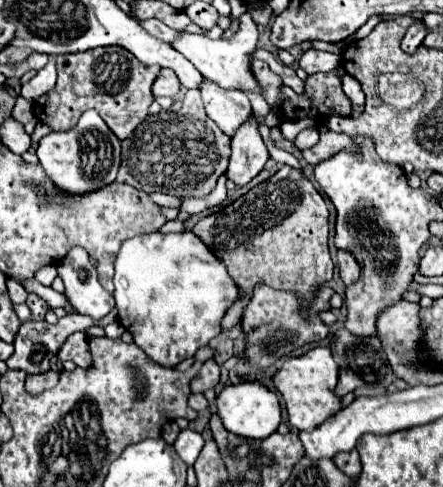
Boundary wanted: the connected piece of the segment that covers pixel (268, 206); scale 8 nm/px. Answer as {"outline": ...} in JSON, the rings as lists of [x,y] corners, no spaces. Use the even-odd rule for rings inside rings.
{"outline":[[[284,165],[280,171],[276,171],[270,179],[264,183],[252,187],[246,195],[238,197],[230,205],[222,207],[218,213],[212,213],[204,219],[200,219],[194,227],[192,233],[200,237],[200,241],[224,263],[228,269],[230,277],[238,285],[238,299],[234,305],[226,311],[222,319],[222,331],[228,331],[236,325],[242,323],[244,309],[250,303],[250,295],[256,285],[264,283],[272,289],[286,289],[286,291],[296,291],[304,299],[314,297],[316,289],[332,279],[334,273],[334,263],[330,259],[330,249],[328,249],[328,207],[322,195],[314,189],[314,185],[304,177],[302,171],[296,171],[288,165]]]}

